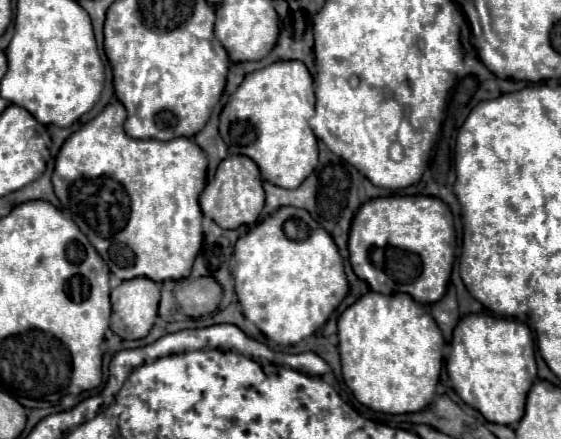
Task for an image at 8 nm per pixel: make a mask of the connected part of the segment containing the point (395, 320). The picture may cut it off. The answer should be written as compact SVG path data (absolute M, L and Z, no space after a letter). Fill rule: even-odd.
M369 291L351 307L347 307L339 317L339 355L343 365L343 379L361 405L379 413L415 413L433 401L444 364L444 345L443 335L435 319L407 293L383 295Z

